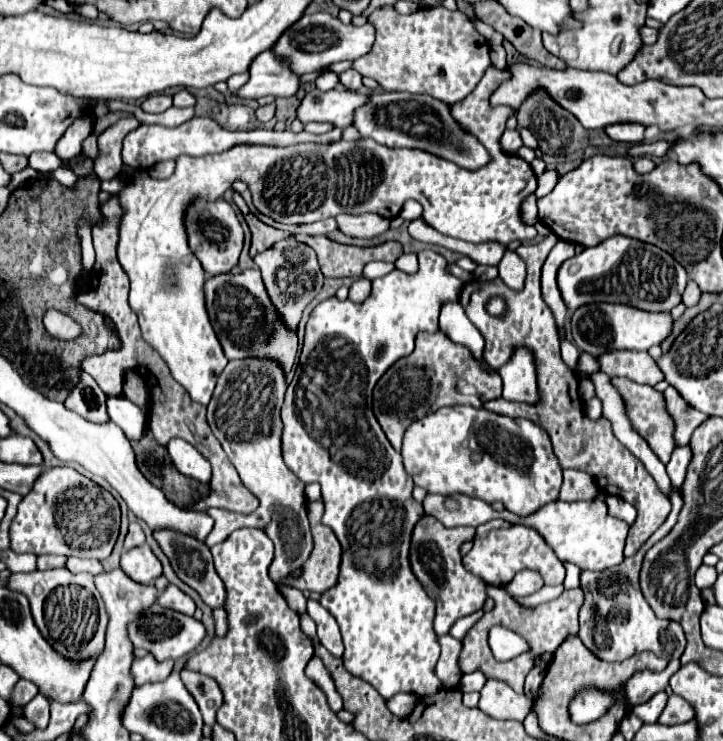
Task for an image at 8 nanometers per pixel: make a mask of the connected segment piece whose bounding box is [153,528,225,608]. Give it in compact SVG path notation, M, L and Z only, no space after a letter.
M169 528L153 532L153 538L161 546L163 554L169 558L175 574L187 586L191 586L207 606L221 608L225 602L225 586L221 584L221 578L217 576L217 572L213 568L213 558L211 558L209 548L205 544L201 544L201 540L193 540L193 536L181 536L181 532L169 532Z

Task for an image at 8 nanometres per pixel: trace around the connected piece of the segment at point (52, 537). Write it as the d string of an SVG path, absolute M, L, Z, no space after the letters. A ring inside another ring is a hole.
M51 468L19 504L11 524L11 550L105 560L119 536L119 516L119 504L105 488L73 468Z

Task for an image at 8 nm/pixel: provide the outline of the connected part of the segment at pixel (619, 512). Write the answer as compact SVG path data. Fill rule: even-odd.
M609 496L607 498L607 508L609 508L609 514L613 514L619 520L625 520L627 524L633 524L635 518L637 518L637 510L619 496Z

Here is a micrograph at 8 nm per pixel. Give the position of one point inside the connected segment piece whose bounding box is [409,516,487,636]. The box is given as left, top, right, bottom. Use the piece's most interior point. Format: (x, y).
(434, 554)

